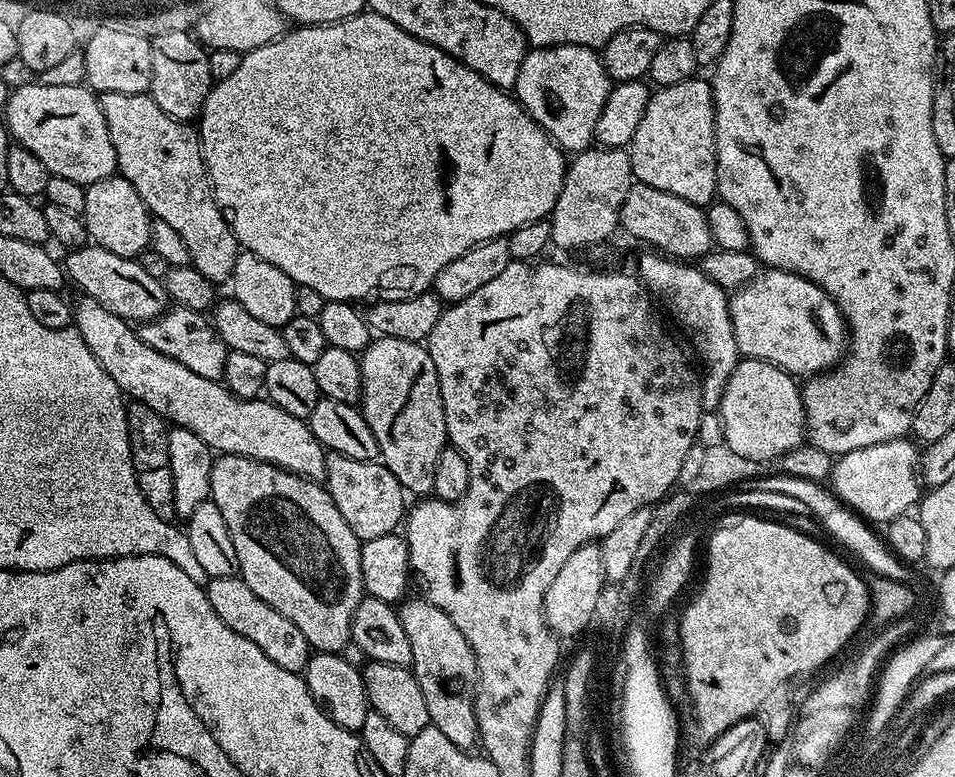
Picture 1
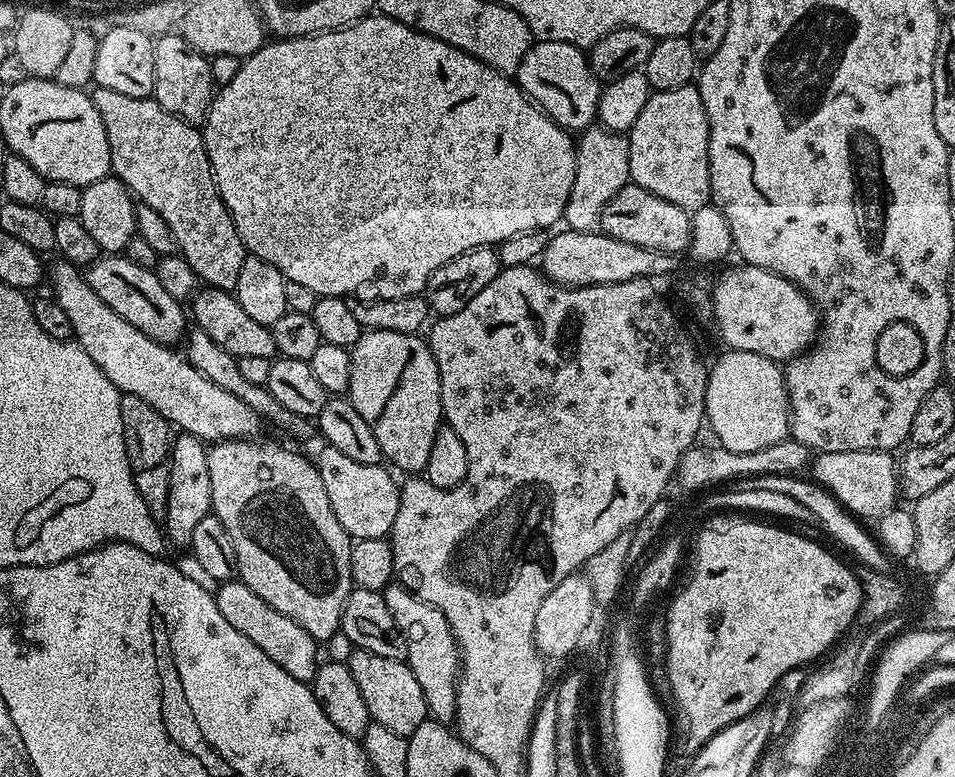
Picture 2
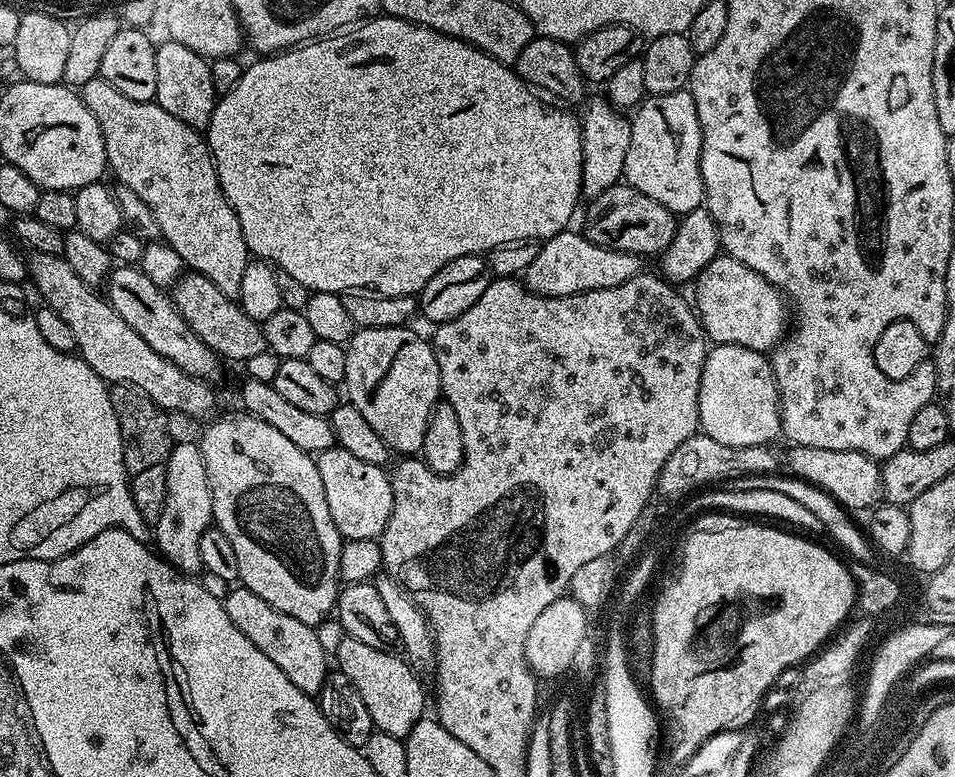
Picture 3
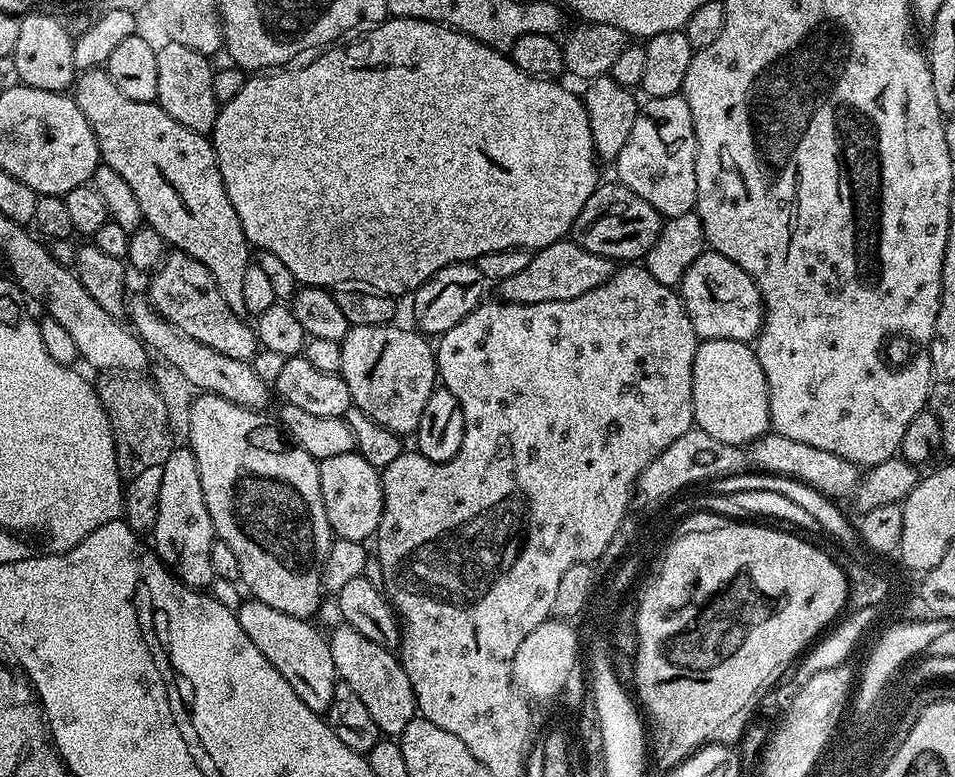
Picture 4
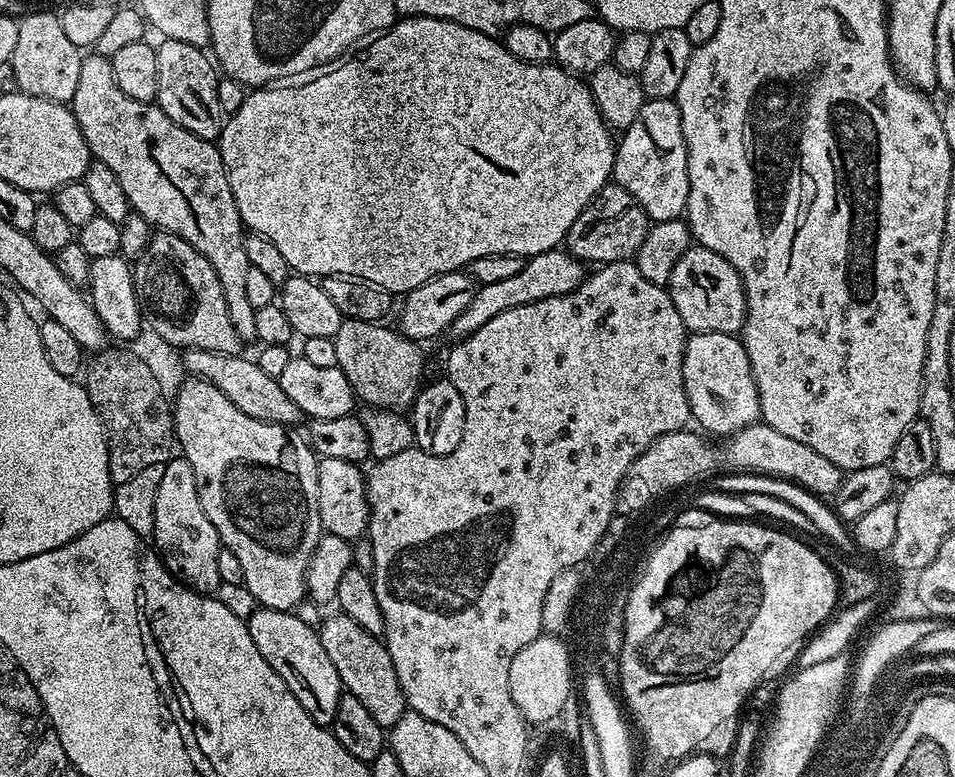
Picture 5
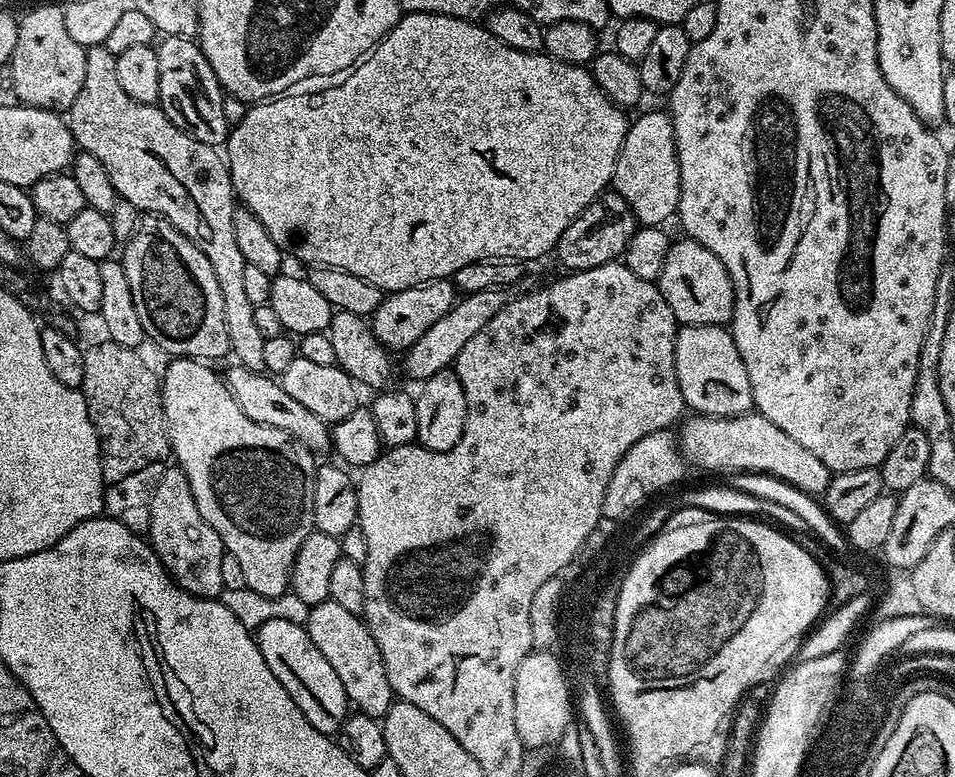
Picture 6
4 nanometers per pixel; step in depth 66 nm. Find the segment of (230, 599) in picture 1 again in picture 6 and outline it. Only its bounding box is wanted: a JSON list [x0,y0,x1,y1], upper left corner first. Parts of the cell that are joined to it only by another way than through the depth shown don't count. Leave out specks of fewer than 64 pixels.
[254,618,350,734]

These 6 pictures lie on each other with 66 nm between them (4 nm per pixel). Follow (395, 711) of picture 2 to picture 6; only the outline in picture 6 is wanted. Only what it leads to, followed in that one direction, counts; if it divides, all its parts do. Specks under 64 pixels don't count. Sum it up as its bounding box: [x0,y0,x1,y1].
[306,599,394,721]

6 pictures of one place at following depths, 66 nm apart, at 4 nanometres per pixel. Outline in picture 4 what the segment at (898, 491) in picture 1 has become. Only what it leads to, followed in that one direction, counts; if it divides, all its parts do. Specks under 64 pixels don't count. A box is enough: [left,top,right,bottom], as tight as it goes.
[750,430,858,498]

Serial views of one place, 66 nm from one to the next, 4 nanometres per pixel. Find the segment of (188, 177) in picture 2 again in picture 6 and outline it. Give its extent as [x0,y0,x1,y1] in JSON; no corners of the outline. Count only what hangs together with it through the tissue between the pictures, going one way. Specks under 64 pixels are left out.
[66,44,264,372]

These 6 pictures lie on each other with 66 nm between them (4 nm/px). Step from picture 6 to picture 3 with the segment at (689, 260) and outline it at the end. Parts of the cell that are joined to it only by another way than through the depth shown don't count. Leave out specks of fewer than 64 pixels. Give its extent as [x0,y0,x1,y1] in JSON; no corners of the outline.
[694,254,790,354]

